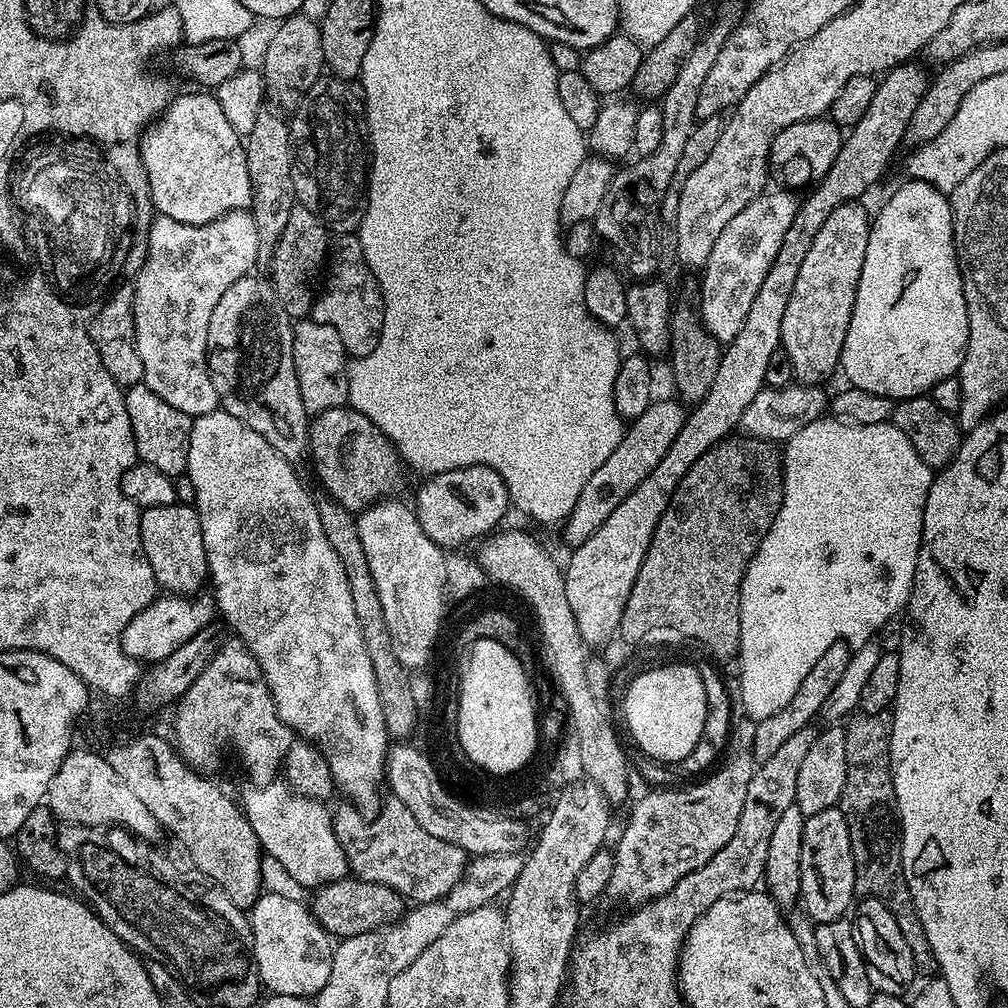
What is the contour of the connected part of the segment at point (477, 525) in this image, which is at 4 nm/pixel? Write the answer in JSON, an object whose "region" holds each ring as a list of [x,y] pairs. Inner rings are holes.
{"region":[[[471,464],[458,470],[429,475],[425,480],[428,481],[416,492],[414,511],[422,530],[426,530],[426,538],[442,549],[451,550],[471,540],[479,541],[491,533],[499,525],[496,523],[510,512],[506,484],[493,468]]]}

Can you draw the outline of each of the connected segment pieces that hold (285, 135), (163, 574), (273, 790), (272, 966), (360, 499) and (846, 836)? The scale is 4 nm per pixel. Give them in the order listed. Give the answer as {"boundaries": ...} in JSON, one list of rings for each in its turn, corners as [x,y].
{"boundaries":[[[[261,118],[254,122],[254,130],[246,137],[246,166],[250,174],[252,202],[250,211],[258,230],[258,254],[256,268],[268,270],[272,267],[272,255],[276,249],[278,238],[282,238],[282,230],[290,219],[294,207],[292,191],[292,150],[290,132],[280,120]]],[[[175,503],[170,506],[154,506],[140,513],[140,537],[142,550],[154,570],[157,585],[165,593],[189,598],[205,587],[208,575],[206,546],[202,542],[202,522],[192,504]]],[[[280,778],[273,780],[271,784],[252,786],[249,789],[249,792],[244,796],[244,802],[242,801],[244,817],[250,822],[261,849],[271,859],[278,861],[298,883],[308,886],[313,880],[316,886],[323,886],[332,884],[336,880],[343,880],[349,875],[348,856],[344,853],[344,846],[340,837],[336,835],[333,813],[327,812],[319,804],[321,802],[319,799],[296,795]]],[[[261,894],[250,908],[252,925],[252,958],[260,975],[260,983],[278,996],[315,997],[330,978],[333,937],[320,927],[304,900]]],[[[351,406],[331,408],[311,417],[307,455],[310,460],[312,456],[312,468],[321,486],[328,491],[325,493],[353,514],[369,503],[368,496],[380,498],[391,493],[388,491],[396,480],[396,468],[392,465],[394,456],[388,441],[370,418]]],[[[837,806],[805,816],[802,830],[802,862],[800,863],[800,900],[803,911],[816,924],[841,919],[853,907],[856,896],[856,863],[850,846],[850,830]]]]}

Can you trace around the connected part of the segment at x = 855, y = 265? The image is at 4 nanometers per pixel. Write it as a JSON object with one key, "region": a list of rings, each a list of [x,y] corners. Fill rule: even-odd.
{"region":[[[853,202],[838,206],[822,222],[822,230],[814,234],[814,242],[806,250],[806,258],[802,268],[798,270],[796,289],[790,294],[786,314],[782,318],[780,342],[787,353],[795,379],[801,385],[819,385],[832,371],[837,371],[840,355],[846,342],[846,334],[850,326],[850,318],[856,301],[858,282],[862,278],[862,262],[866,262],[866,242],[870,238],[870,212],[863,208],[863,203]]]}

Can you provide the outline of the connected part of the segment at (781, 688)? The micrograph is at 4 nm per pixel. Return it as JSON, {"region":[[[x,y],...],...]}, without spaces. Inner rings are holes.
{"region":[[[839,418],[812,421],[783,445],[782,467],[784,500],[796,501],[796,508],[780,508],[772,519],[767,534],[756,547],[744,577],[740,579],[740,654],[738,657],[740,700],[744,703],[744,708],[748,711],[752,722],[770,718],[770,714],[778,714],[778,710],[782,710],[782,706],[786,706],[786,702],[794,698],[802,678],[810,674],[810,666],[814,666],[814,662],[818,662],[818,658],[822,658],[822,654],[826,654],[830,646],[841,642],[849,646],[869,643],[873,639],[872,635],[887,622],[888,616],[894,615],[895,612],[903,613],[907,609],[916,573],[916,559],[920,553],[926,498],[930,494],[930,486],[934,479],[933,469],[929,468],[926,462],[922,462],[918,450],[914,450],[912,440],[902,430],[895,428],[891,422],[866,426],[845,422]],[[804,504],[810,504],[812,510],[818,512],[814,524],[808,526],[808,532],[800,532],[800,524],[796,524],[796,512],[804,512]]]}

